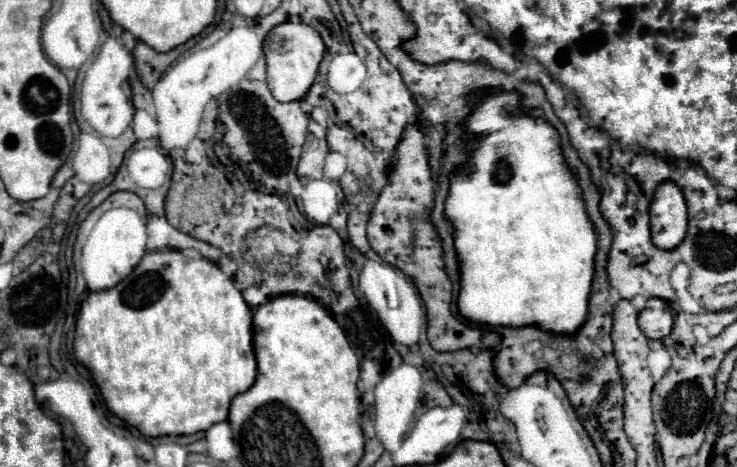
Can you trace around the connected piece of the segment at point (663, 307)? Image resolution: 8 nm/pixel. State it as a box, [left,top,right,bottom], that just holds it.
[638,298,672,340]

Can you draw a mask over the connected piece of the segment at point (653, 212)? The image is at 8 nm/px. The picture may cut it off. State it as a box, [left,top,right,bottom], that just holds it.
[650,180,686,250]

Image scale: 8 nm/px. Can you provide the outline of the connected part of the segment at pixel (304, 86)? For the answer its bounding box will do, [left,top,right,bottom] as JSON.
[264,20,326,102]

